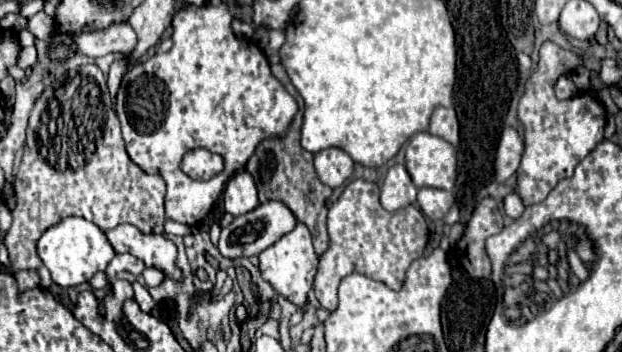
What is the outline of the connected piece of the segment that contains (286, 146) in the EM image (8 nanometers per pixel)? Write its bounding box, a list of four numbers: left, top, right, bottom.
[247,64,331,258]

